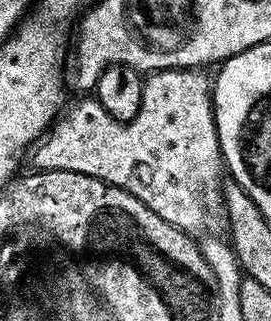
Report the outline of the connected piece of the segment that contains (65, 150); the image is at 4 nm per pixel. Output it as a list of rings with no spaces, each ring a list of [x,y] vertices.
[[[201,68],[151,72],[142,82],[140,111],[136,111],[136,119],[131,121],[112,119],[112,115],[108,115],[93,96],[83,96],[86,97],[83,101],[76,102],[74,106],[71,104],[38,138],[32,149],[33,168],[38,171],[76,171],[114,184],[140,199],[144,206],[168,223],[185,229],[191,235],[197,234],[197,229],[204,228],[206,224],[221,222],[224,217],[224,162],[214,122],[212,77],[206,73],[209,72]]]

